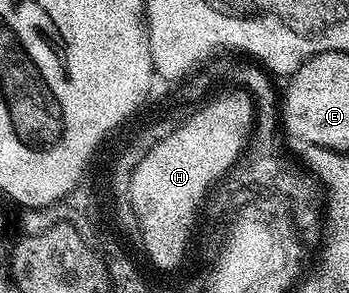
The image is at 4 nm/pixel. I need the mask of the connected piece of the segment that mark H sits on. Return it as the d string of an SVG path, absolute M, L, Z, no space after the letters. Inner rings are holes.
M237 89L226 95L209 110L195 110L183 127L182 124L175 126L174 131L136 165L129 177L128 190L133 194L134 207L142 220L146 248L150 249L147 257L162 266L175 263L180 256L190 214L195 204L199 204L202 188L211 176L217 177L230 163L235 152L242 153L244 143L254 130L254 103L248 92Z

